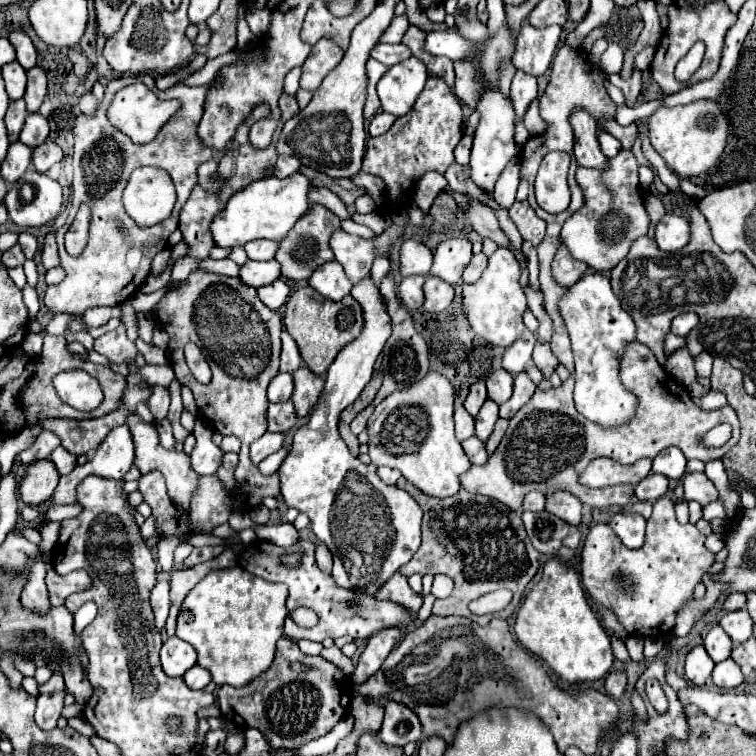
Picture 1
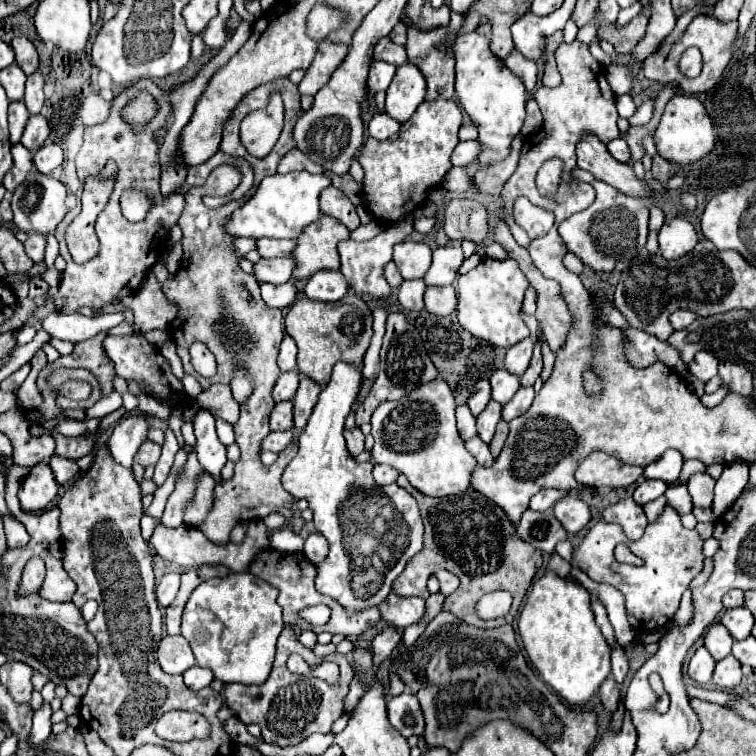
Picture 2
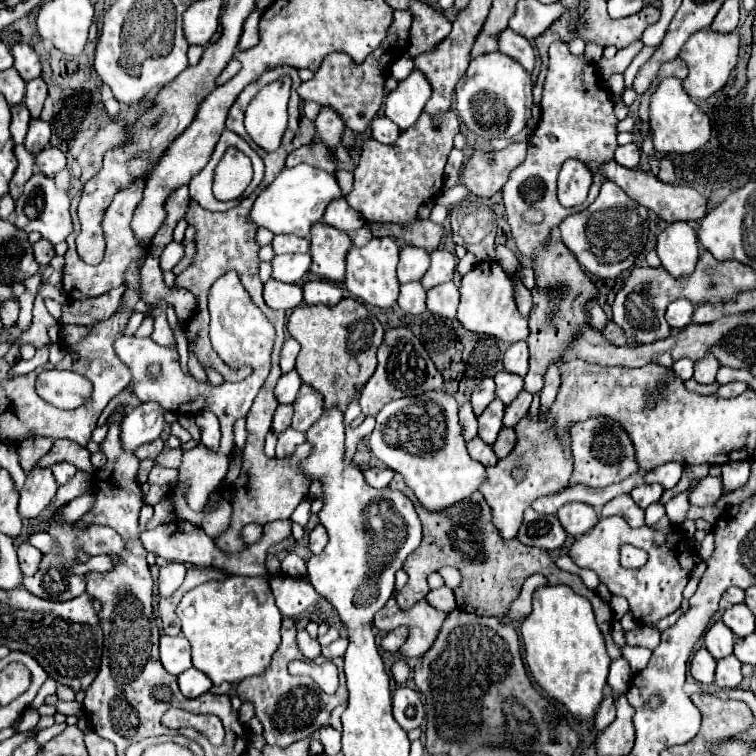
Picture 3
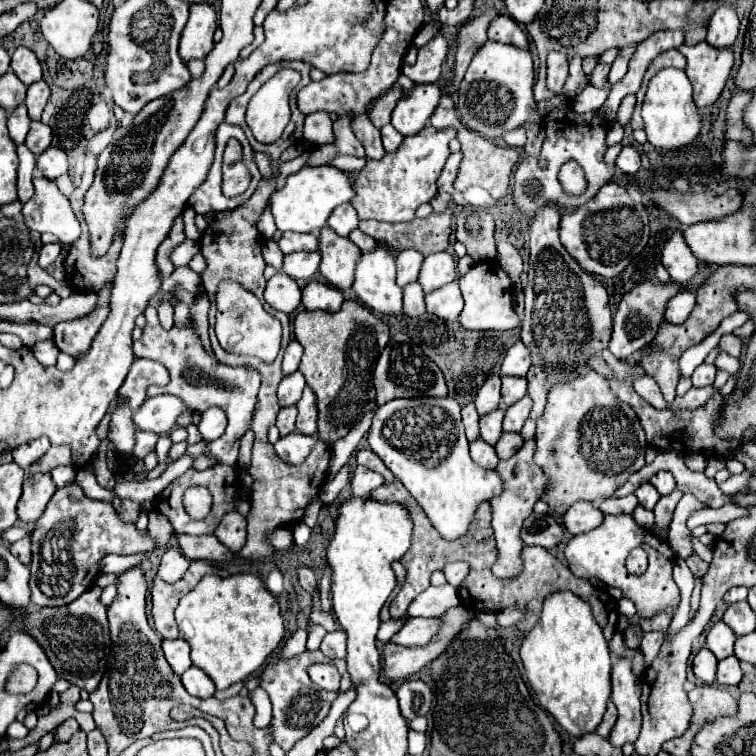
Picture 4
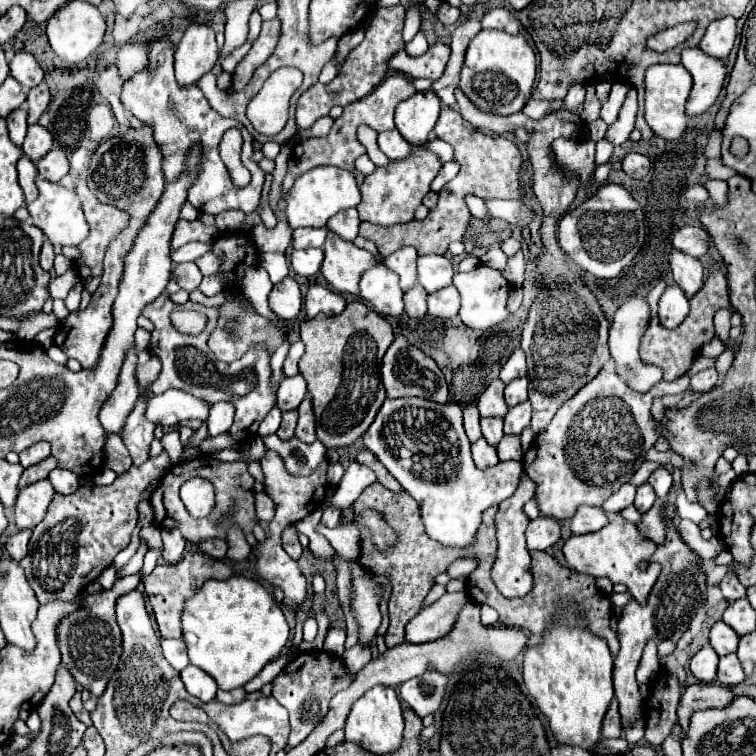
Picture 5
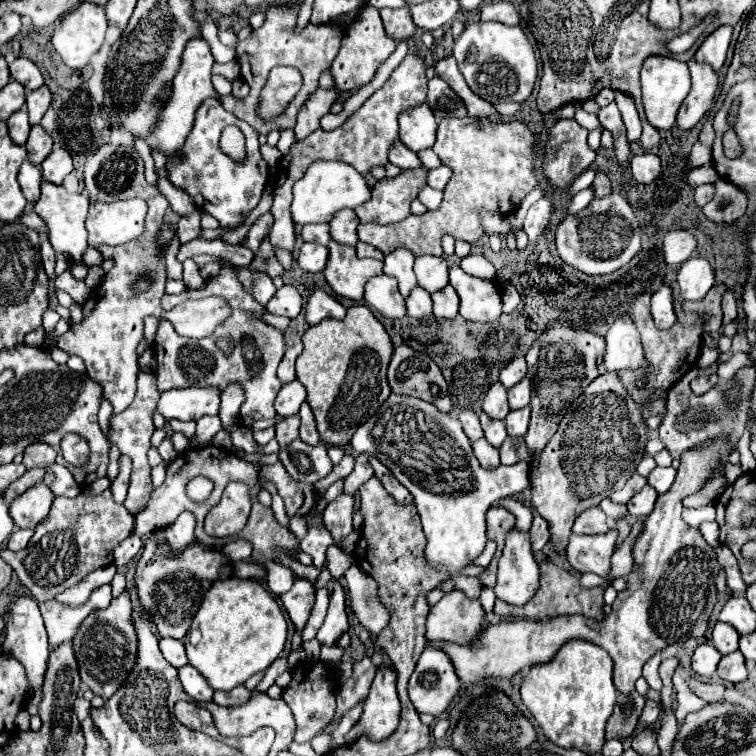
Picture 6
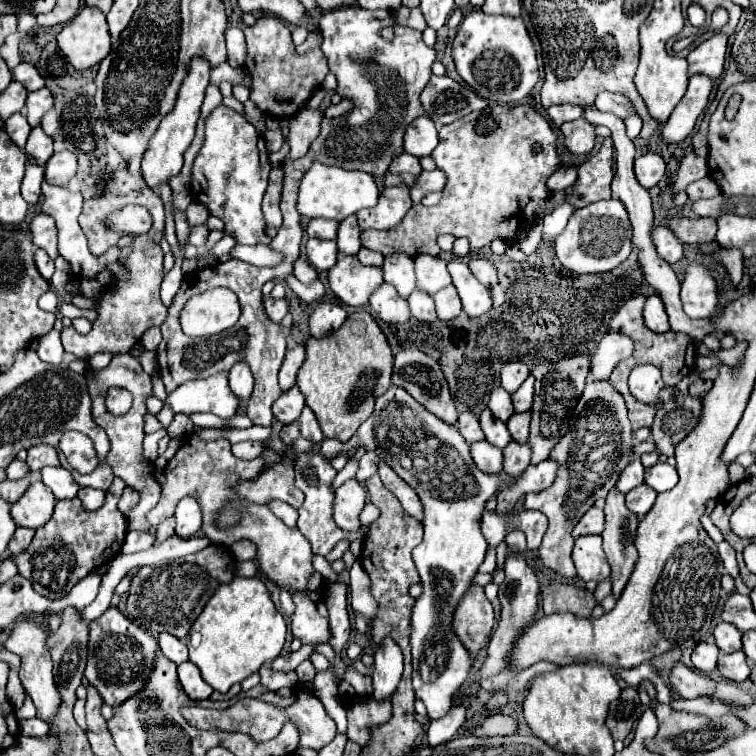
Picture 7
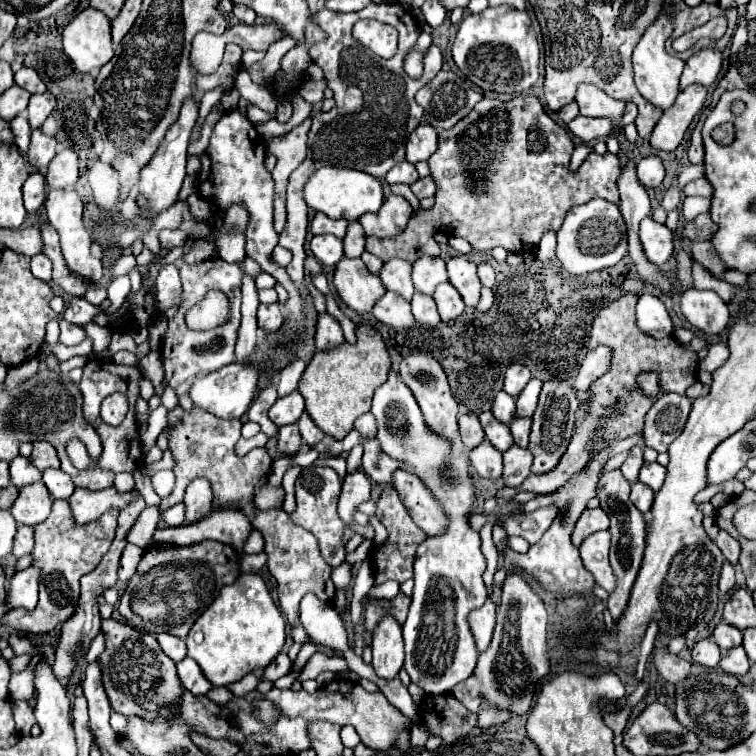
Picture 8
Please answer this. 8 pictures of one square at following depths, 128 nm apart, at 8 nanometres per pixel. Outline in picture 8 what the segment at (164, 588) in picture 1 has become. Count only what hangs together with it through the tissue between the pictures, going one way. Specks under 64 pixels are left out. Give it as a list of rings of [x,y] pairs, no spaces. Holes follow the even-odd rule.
[[[204,478],[192,480],[190,486],[186,488],[184,506],[186,506],[186,524],[188,522],[198,522],[200,518],[206,518],[208,512],[212,510],[210,482],[204,480]]]

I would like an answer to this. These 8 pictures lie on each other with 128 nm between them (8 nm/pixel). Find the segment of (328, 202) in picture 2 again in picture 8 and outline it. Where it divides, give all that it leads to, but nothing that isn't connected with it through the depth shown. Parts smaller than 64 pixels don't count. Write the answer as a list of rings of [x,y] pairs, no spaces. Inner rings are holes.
[[[350,222],[346,236],[344,236],[344,256],[358,258],[364,250],[364,240],[366,240],[366,234],[364,234],[360,222]]]

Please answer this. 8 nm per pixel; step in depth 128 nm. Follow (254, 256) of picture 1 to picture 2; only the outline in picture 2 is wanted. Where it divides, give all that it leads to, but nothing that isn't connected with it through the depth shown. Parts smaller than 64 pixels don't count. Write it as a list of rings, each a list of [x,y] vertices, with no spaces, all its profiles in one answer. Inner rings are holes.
[[[260,238],[256,242],[256,250],[262,258],[276,258],[276,256],[288,256],[292,254],[296,242],[294,240],[272,240],[272,238]]]

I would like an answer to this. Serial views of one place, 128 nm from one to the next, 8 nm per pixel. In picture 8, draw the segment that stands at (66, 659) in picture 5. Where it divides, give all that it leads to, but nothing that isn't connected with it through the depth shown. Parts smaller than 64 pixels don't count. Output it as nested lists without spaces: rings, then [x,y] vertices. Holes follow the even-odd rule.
[[[114,618],[102,620],[102,634],[106,650],[98,656],[98,662],[112,710],[124,716],[140,716],[144,720],[156,720],[156,714],[160,714],[158,710],[166,710],[166,716],[174,714],[178,710],[176,700],[182,694],[182,686],[176,676],[176,664],[160,650],[158,640]]]

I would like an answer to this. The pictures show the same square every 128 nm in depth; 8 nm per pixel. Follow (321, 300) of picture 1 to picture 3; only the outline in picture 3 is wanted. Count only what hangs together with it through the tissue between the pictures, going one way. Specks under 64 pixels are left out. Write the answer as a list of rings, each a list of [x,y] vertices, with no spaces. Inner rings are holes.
[[[344,298],[336,306],[302,304],[292,310],[288,318],[288,332],[302,346],[296,360],[300,378],[324,396],[326,408],[336,404],[340,410],[346,410],[354,392],[376,370],[376,350],[384,336],[384,328],[378,318],[354,298]]]

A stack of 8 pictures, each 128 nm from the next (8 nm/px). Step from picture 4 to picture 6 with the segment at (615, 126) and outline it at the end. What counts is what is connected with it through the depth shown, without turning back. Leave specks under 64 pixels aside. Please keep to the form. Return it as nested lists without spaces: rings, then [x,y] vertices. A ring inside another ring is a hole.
[[[588,168],[584,174],[580,174],[580,176],[570,184],[570,188],[566,190],[566,196],[574,196],[576,192],[588,188],[588,186],[594,182],[594,178],[596,178],[596,168]]]

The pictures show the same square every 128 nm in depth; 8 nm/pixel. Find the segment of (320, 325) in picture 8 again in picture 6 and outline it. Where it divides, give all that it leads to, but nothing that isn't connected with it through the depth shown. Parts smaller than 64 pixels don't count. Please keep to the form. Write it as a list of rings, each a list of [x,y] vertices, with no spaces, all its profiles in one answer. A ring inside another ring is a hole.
[[[314,290],[308,304],[306,304],[306,320],[308,324],[318,324],[324,318],[336,318],[342,320],[346,316],[346,308],[332,298],[330,294],[326,294],[324,290]]]

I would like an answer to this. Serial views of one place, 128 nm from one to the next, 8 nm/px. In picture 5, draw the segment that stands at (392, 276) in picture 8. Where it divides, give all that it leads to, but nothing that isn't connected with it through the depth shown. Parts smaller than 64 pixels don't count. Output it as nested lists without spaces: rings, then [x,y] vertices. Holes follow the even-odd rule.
[[[412,246],[400,248],[388,258],[384,258],[384,264],[400,276],[400,288],[404,292],[416,284],[416,260],[418,260],[418,254]]]

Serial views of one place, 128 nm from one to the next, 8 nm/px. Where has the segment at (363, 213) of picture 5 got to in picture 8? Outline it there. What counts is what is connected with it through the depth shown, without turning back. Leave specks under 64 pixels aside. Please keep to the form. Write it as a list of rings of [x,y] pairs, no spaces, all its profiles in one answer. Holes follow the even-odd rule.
[[[390,194],[384,200],[384,206],[376,214],[364,214],[358,222],[362,224],[368,236],[390,238],[406,228],[408,218],[412,216],[412,206],[406,198]]]

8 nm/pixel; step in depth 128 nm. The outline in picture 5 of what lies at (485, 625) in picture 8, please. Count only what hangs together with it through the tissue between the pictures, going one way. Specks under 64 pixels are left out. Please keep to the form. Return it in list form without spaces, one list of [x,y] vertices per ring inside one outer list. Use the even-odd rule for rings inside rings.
[[[466,592],[444,594],[438,602],[428,608],[422,608],[406,626],[406,642],[408,644],[424,644],[442,638],[450,632],[456,614],[468,602]]]

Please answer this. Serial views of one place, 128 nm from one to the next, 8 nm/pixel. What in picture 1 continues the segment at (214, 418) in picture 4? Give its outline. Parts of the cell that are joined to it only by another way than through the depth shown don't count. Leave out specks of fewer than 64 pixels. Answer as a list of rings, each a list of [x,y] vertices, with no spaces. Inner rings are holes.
[[[198,418],[192,434],[196,436],[196,446],[190,454],[192,470],[196,470],[196,474],[216,474],[222,464],[222,450],[212,442],[212,428]]]

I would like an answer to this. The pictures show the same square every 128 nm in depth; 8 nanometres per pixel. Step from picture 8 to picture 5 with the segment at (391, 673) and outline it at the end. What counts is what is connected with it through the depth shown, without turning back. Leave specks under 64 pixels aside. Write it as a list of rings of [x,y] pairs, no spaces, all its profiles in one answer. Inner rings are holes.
[[[374,686],[368,690],[350,710],[346,720],[346,740],[356,742],[360,748],[372,752],[372,754],[392,754],[402,744],[402,730],[404,730],[404,718],[402,718],[402,706],[398,700],[398,694],[394,688],[388,686]]]

